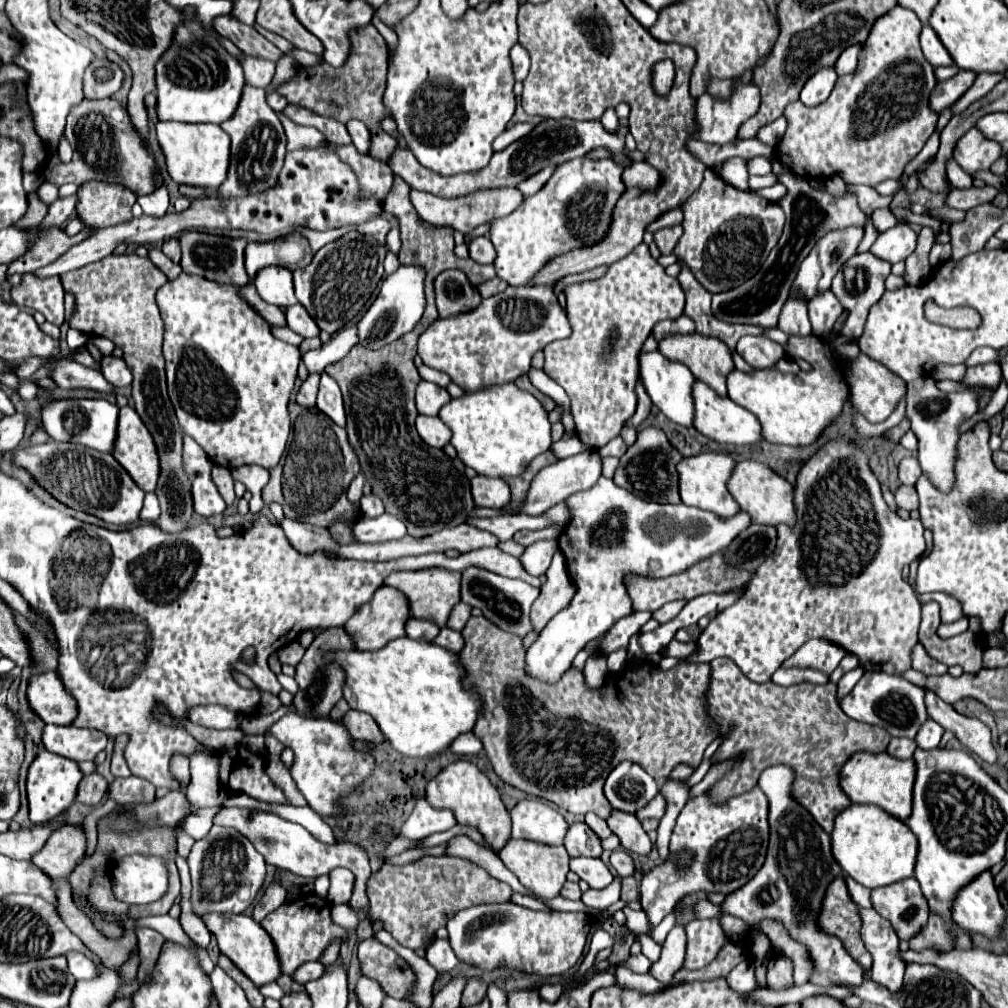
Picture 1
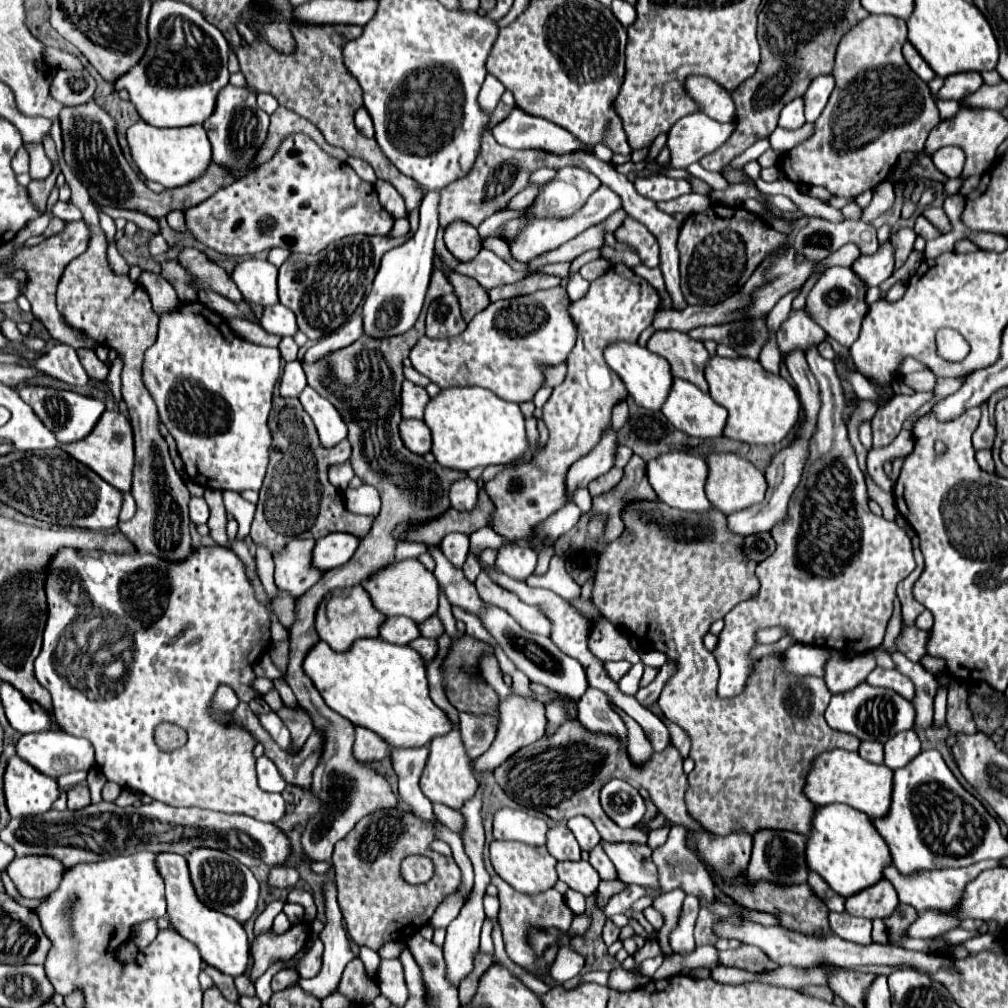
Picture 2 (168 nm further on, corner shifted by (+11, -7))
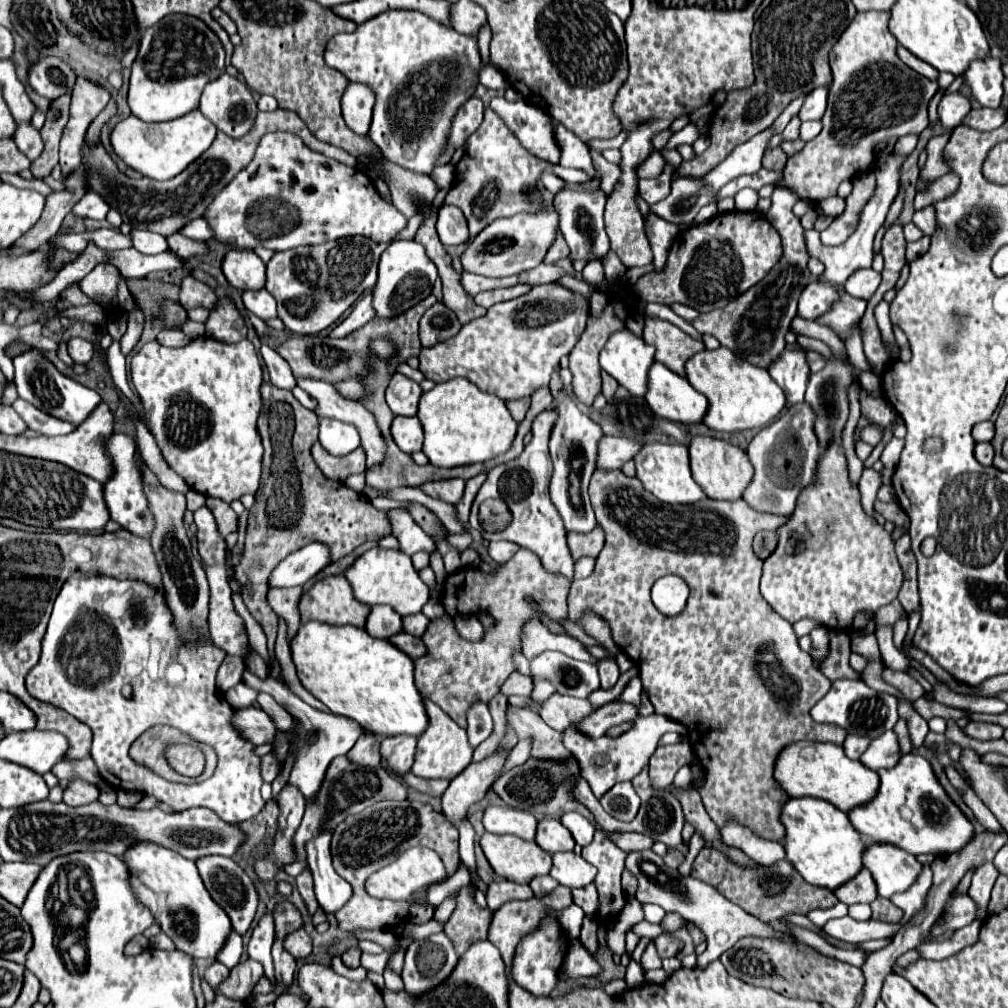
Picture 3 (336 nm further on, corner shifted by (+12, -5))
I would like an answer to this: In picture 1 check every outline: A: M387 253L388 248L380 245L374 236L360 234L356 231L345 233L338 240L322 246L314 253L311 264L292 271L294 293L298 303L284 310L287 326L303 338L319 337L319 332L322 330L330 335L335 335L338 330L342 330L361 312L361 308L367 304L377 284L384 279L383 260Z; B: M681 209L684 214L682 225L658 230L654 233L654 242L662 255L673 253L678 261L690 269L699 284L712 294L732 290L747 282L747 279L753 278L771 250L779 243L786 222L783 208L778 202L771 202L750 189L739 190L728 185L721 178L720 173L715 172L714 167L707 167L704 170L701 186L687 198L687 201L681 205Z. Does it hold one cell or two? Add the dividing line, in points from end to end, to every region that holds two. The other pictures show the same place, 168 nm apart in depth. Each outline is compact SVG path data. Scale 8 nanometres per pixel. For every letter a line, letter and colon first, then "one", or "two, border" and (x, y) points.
A: two, border (298, 303), (303, 306), (320, 330)
B: two, border (682, 225), (682, 233), (672, 252)

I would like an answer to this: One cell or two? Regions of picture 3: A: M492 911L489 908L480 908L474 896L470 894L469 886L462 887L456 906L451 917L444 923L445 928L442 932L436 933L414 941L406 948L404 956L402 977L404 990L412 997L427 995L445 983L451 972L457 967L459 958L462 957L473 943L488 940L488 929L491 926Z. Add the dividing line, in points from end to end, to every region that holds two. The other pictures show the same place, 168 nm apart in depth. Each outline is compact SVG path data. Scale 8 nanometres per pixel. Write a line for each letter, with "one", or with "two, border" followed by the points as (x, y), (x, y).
A: two, border (442, 931), (450, 940), (458, 958)

